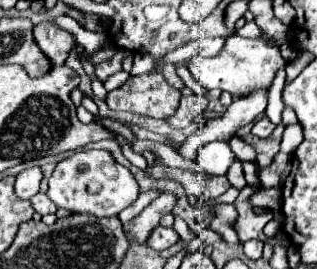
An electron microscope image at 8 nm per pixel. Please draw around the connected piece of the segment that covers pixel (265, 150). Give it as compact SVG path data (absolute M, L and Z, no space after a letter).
M280 124L280 126L276 126L276 130L274 130L268 138L264 138L264 140L258 138L258 136L252 136L252 134L242 136L244 142L248 142L248 144L252 144L252 146L256 148L256 152L258 152L258 166L260 166L260 168L264 168L266 164L270 164L270 160L274 160L274 156L278 154L280 142L282 142L282 132L284 132L284 126Z

